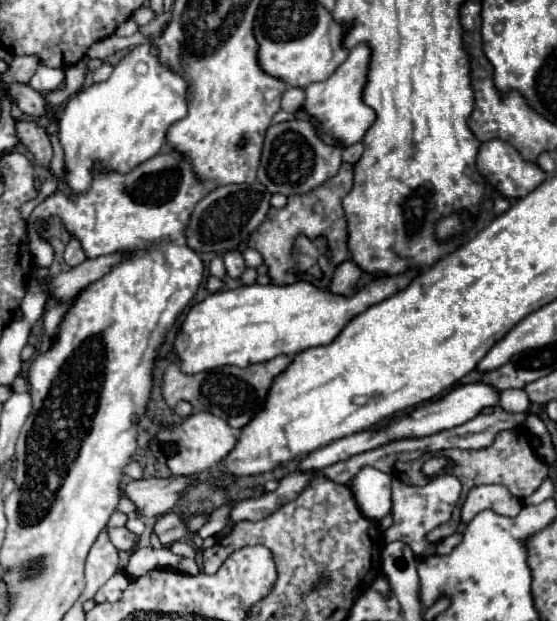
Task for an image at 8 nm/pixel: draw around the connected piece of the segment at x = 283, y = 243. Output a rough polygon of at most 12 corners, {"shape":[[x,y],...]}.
{"shape":[[352,166],[322,186],[270,208],[248,246],[274,284],[296,266],[294,240],[324,236],[320,268],[348,260],[342,198]]}

